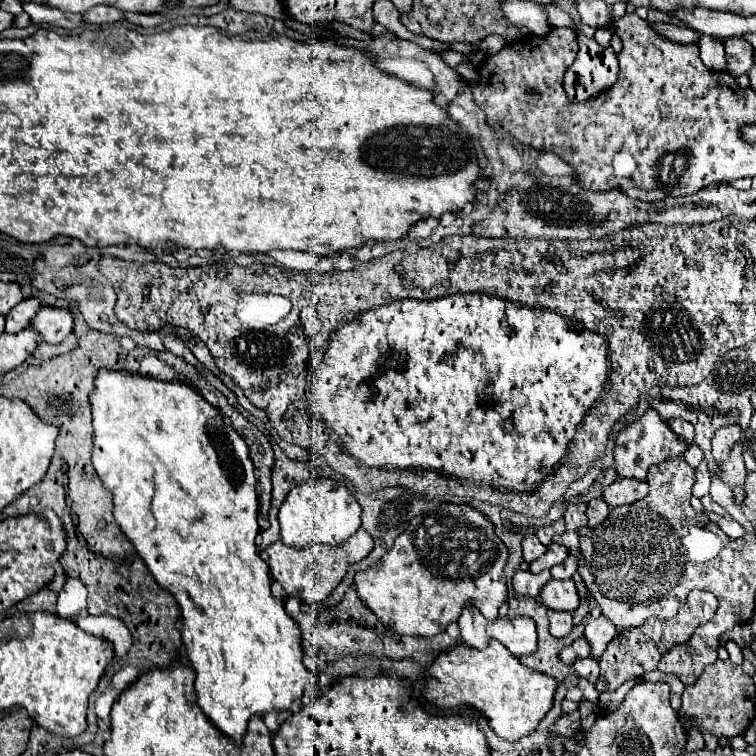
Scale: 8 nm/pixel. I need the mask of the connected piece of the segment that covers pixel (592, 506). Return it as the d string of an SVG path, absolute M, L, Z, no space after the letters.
M593 499L593 501L587 503L587 511L585 513L587 513L587 525L595 527L595 525L599 525L599 521L603 521L607 517L609 507L601 499Z

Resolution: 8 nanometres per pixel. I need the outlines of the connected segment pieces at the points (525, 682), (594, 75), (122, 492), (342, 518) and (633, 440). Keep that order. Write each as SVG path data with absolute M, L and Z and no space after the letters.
M491 641L485 649L471 649L465 643L455 645L453 649L437 655L433 659L433 663L425 669L425 679L427 679L427 685L423 689L423 697L429 703L433 703L439 709L449 709L449 707L459 707L459 705L475 707L489 719L489 727L501 739L507 739L507 741L515 741L515 739L535 731L535 727L545 717L545 713L553 707L553 695L555 695L555 687L557 687L557 681L553 677L547 677L545 673L539 673L539 671L529 671L515 655L511 655L497 641Z
M577 33L579 50L571 69L565 73L563 87L571 101L583 101L599 95L617 81L619 63L611 47L601 47L595 39Z
M101 369L95 381L95 391L91 395L91 407L93 407L93 465L97 469L97 475L107 485L107 489L113 493L113 515L121 527L121 531L129 537L129 541L135 545L137 553L147 563L149 571L153 573L155 581L161 589L169 591L175 601L181 607L181 635L183 645L187 651L187 657L195 669L195 691L197 691L197 705L207 715L207 719L233 743L237 745L243 741L247 723L253 715L267 715L271 711L289 711L293 701L303 697L303 693L317 683L317 674L309 671L303 663L303 645L301 645L301 633L295 621L285 613L283 603L271 597L271 577L269 577L269 565L259 557L255 537L261 531L257 523L257 479L255 479L255 467L249 459L247 445L243 437L231 427L223 423L221 413L207 403L197 391L193 391L185 383L173 383L143 375L131 375L123 371L109 371Z
M315 479L291 489L279 509L281 541L295 549L307 549L311 545L337 547L349 539L361 527L361 507L357 499L347 491L341 481Z
M649 409L639 421L631 423L627 429L623 429L617 437L617 447L615 447L615 465L617 465L617 473L621 477L627 479L637 479L637 481L645 481L647 477L647 469L651 465L659 465L669 457L677 457L687 449L687 445L683 441L679 441L669 425L653 411Z

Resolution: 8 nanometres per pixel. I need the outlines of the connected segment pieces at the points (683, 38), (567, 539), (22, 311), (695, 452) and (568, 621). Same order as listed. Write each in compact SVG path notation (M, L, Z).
M659 23L659 25L653 25L653 29L675 43L697 43L701 37L697 31L683 25L673 25L673 23Z
M567 531L567 533L563 533L563 535L555 535L553 541L565 545L571 555L579 553L579 551L577 551L577 547L579 547L579 545L577 545L577 543L579 543L579 533L569 533L569 531Z
M23 299L21 303L17 303L7 315L5 315L5 331L7 333L19 333L21 329L25 329L31 321L31 315L35 315L39 311L39 301L37 299Z
M689 445L689 449L683 453L683 457L685 457L685 461L691 465L691 467L697 467L699 463L701 463L701 459L703 459L703 451L699 449L699 445Z
M549 613L549 633L553 637L565 637L573 629L571 613Z

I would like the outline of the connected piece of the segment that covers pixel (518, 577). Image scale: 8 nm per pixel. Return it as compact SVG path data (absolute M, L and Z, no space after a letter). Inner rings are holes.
M517 571L513 575L513 589L519 593L519 595L525 595L525 597L537 597L541 587L551 579L551 573L549 571L541 571L537 575L529 573L529 571Z

